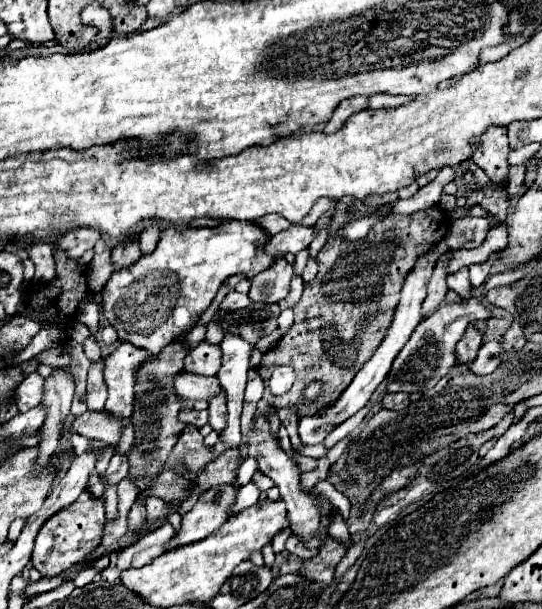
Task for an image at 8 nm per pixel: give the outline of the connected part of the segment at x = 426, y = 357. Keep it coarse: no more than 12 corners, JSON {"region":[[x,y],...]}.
{"region":[[480,299],[440,307],[394,359],[388,391],[428,391],[456,365]]}

